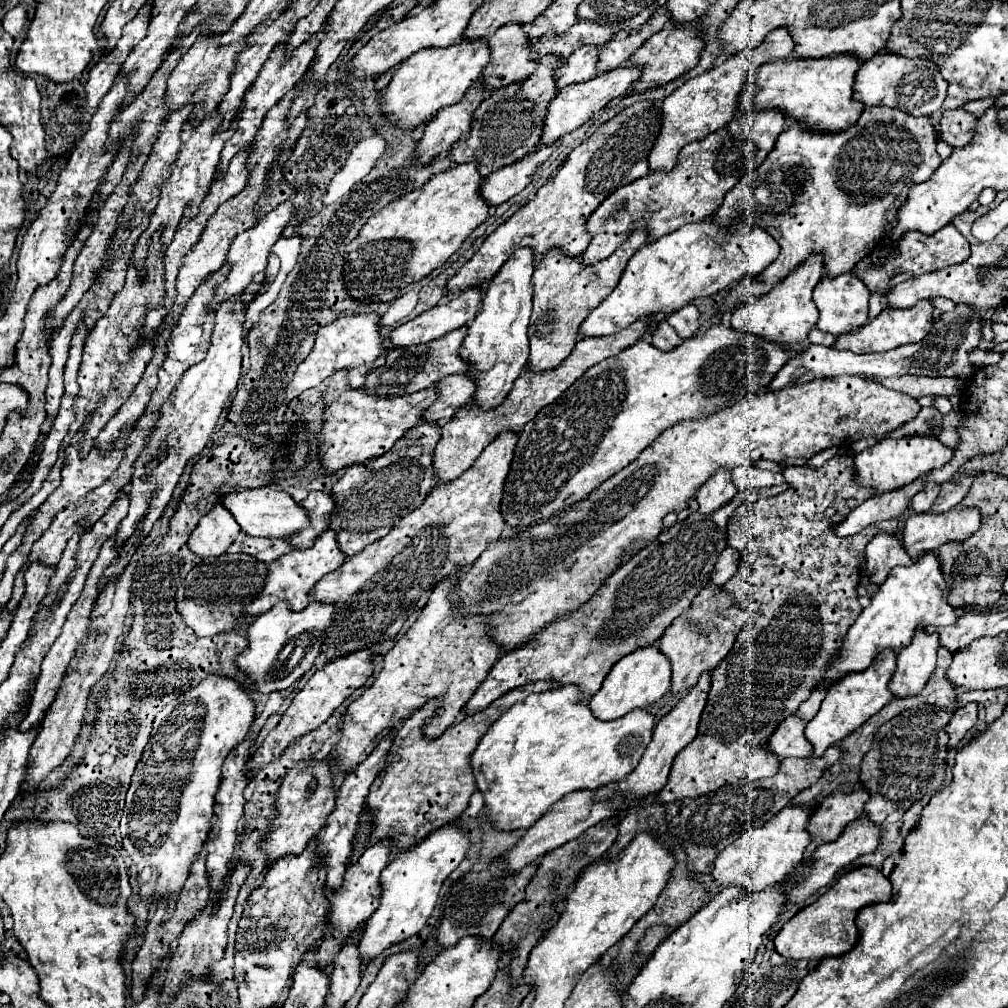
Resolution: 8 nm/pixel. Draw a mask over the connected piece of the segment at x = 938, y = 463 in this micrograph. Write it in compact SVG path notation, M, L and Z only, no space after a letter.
M904 437L904 439L884 439L878 445L870 447L868 451L862 451L854 457L854 475L858 485L872 489L874 493L888 493L898 487L904 487L912 483L914 479L920 479L922 475L930 473L932 469L938 469L946 465L952 459L954 451L942 445L934 437Z

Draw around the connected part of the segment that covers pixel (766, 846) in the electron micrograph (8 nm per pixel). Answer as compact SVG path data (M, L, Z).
M784 807L776 817L764 823L758 829L750 829L742 833L740 839L730 843L714 861L712 879L720 887L742 887L744 895L754 895L768 885L784 881L784 877L804 859L804 853L810 845L810 835L806 831L810 819L808 807Z

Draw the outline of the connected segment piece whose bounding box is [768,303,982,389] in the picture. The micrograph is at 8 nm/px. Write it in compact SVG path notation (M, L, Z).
M958 303L954 311L942 313L938 321L934 321L930 333L916 345L902 345L892 351L884 353L872 353L872 355L856 355L850 351L836 351L832 347L822 347L822 345L810 345L802 355L792 357L772 379L768 389L782 389L794 381L794 371L814 371L816 377L838 377L838 375L866 375L866 377L902 377L902 375L928 375L928 377L956 377L956 379L970 379L976 371L974 363L968 359L968 353L978 347L982 341L982 315L974 311L974 307Z

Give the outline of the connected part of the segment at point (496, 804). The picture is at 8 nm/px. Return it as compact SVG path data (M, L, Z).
M562 685L546 693L528 695L524 701L504 711L484 733L470 755L476 789L484 795L484 815L496 831L516 831L532 827L550 805L580 789L598 789L608 783L624 781L638 765L652 739L654 717L648 711L630 711L616 721L600 721L592 715L588 701L578 701L578 687Z

